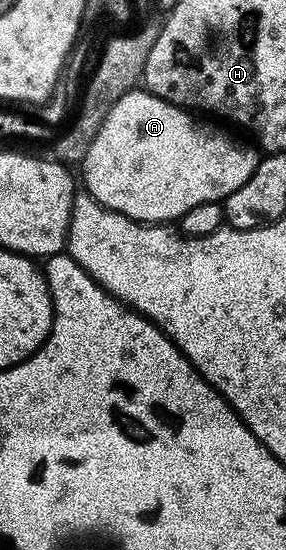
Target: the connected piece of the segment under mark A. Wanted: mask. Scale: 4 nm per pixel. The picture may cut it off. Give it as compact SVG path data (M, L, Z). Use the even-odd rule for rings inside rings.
M136 87L121 95L101 123L96 138L81 162L86 192L103 208L140 223L175 223L201 203L222 202L250 179L259 166L261 153L254 144L246 145L230 137L225 130L214 129L195 117L198 116L182 105L174 105L143 87Z

